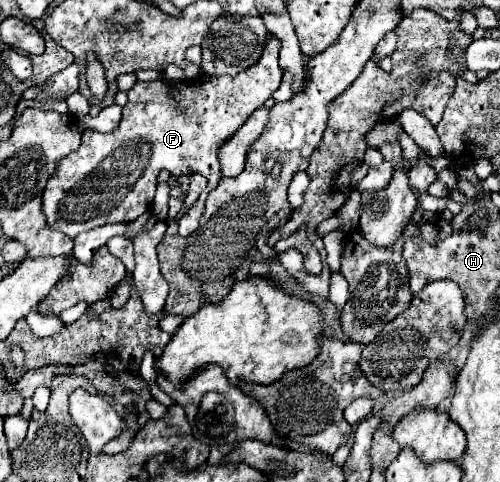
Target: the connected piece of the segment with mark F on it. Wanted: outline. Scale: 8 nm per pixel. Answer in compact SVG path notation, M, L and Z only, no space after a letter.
M270 35L260 61L252 65L252 69L246 69L236 77L208 77L206 73L202 73L196 79L184 79L176 83L164 77L150 83L138 81L128 91L128 103L124 107L118 129L112 133L84 131L78 151L62 159L58 171L50 177L42 197L42 211L48 217L48 225L64 231L68 237L74 239L78 233L90 231L106 223L130 223L152 207L156 179L162 169L174 171L176 177L184 173L202 173L208 179L208 191L212 191L220 181L220 163L216 151L224 145L228 137L236 133L236 129L246 121L246 117L250 117L254 109L264 105L264 101L268 101L272 93L280 87L282 69L278 65L278 51L280 41Z

